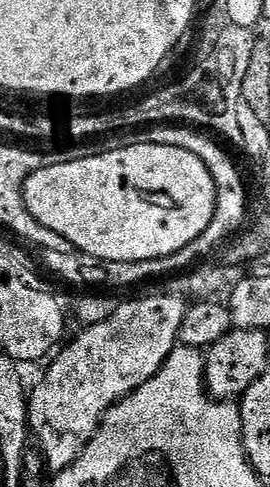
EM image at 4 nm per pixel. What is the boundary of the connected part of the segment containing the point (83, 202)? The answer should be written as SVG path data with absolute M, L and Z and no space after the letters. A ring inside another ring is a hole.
M133 144L126 145L123 149L114 149L111 153L98 153L95 157L85 155L74 162L60 163L58 166L36 170L26 180L24 190L28 211L45 229L56 231L56 235L68 239L68 243L72 243L77 252L86 253L88 256L95 257L101 261L161 262L162 258L171 256L181 251L182 248L188 247L214 221L215 209L217 207L217 187L214 185L213 176L209 173L205 163L196 154L193 154L192 151L176 146Z

